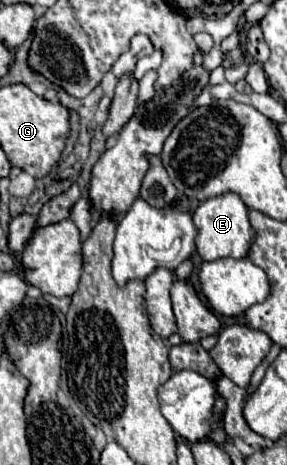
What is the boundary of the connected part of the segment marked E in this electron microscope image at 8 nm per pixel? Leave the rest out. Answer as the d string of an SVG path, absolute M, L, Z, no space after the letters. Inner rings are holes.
M225 193L221 197L203 201L193 213L193 223L197 227L195 245L197 245L199 255L205 261L215 261L221 257L233 257L233 259L247 257L253 235L251 235L251 225L247 219L247 207L239 195Z

